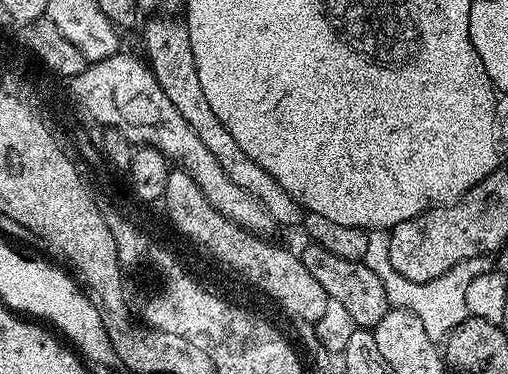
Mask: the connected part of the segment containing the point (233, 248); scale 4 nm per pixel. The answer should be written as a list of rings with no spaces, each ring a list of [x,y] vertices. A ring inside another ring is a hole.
[[[172,168],[169,183],[165,183],[162,204],[167,205],[167,217],[175,224],[177,232],[204,245],[221,264],[236,269],[249,284],[256,285],[265,296],[272,297],[289,316],[308,323],[321,319],[328,301],[327,292],[317,279],[313,279],[313,275],[309,275],[302,256],[298,252],[290,253],[285,246],[274,245],[273,240],[266,236],[250,233],[248,229],[225,219],[225,215],[209,203],[201,187],[197,187],[195,180],[184,169]]]

